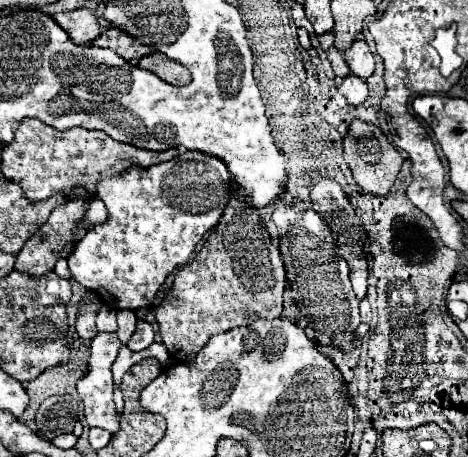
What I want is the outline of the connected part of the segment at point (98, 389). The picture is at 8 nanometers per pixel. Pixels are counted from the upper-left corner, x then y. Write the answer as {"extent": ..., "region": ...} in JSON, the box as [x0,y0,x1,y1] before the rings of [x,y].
{"extent":[78,333,122,435],"region":[[[98,333],[90,345],[90,353],[92,353],[90,361],[88,361],[90,371],[86,377],[82,377],[78,381],[78,395],[84,401],[84,411],[86,411],[86,419],[88,419],[90,427],[102,427],[112,435],[118,431],[118,417],[120,415],[114,411],[114,399],[112,399],[114,383],[112,383],[110,367],[112,367],[121,346],[122,343],[116,337],[116,333]]]}

